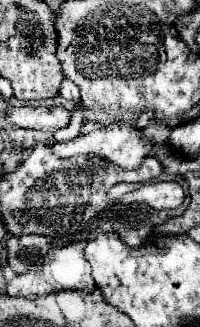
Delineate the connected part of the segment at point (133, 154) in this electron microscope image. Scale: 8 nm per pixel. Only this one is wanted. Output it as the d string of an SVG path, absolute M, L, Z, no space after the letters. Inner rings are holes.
M115 120L115 122L109 122L107 126L103 128L97 128L89 134L81 134L69 142L59 142L59 144L53 144L53 152L61 158L69 158L69 156L77 156L77 154L97 154L97 156L103 156L107 158L109 162L115 162L127 170L135 170L141 166L141 162L145 160L145 156L151 152L151 148L155 148L157 144L149 138L143 136L143 128L139 128L135 122L133 124L127 124L125 120Z

